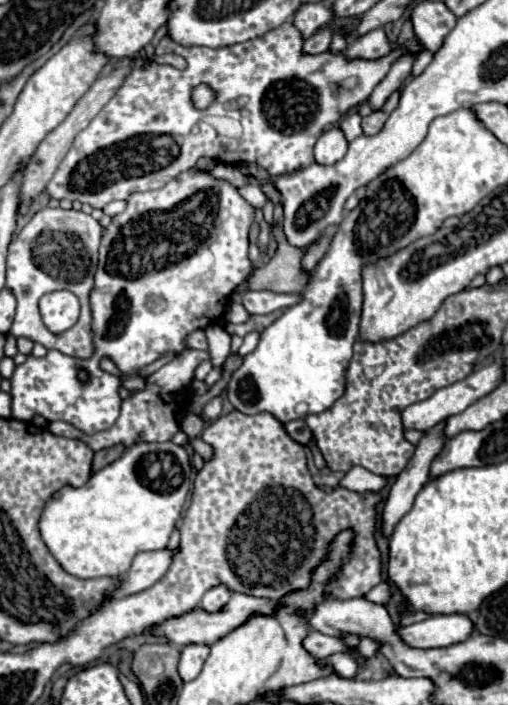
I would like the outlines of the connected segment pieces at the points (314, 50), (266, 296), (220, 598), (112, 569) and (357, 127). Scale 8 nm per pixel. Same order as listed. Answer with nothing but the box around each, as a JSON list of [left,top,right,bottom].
[[303,28,331,54],[243,290,301,314],[201,586,231,614],[39,442,191,578],[339,112,363,142]]

